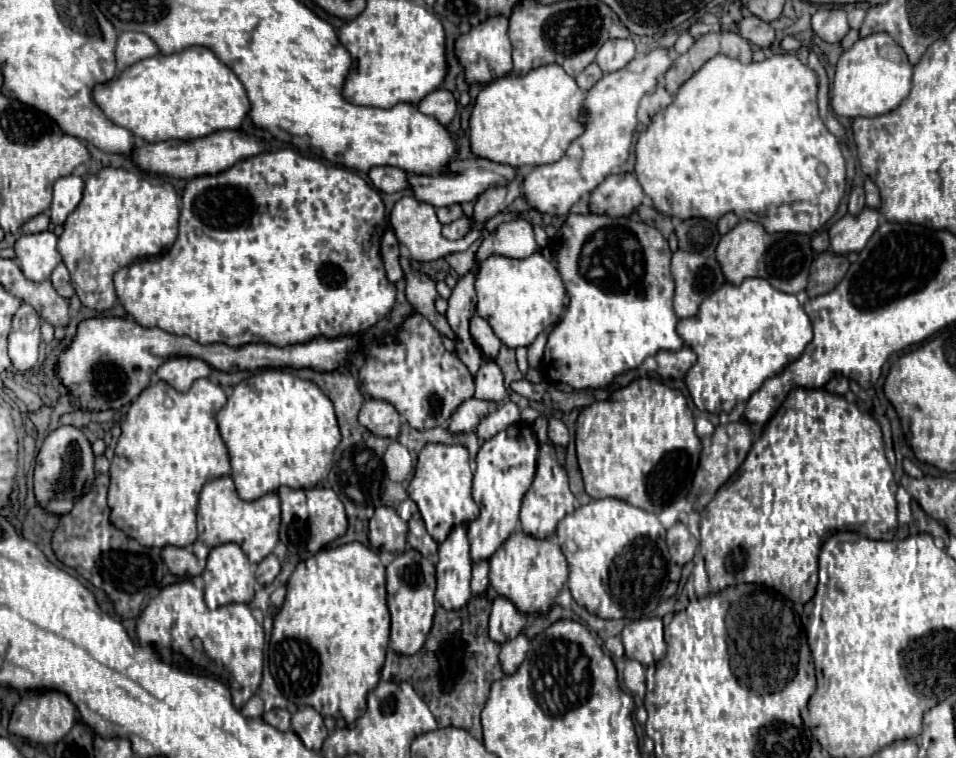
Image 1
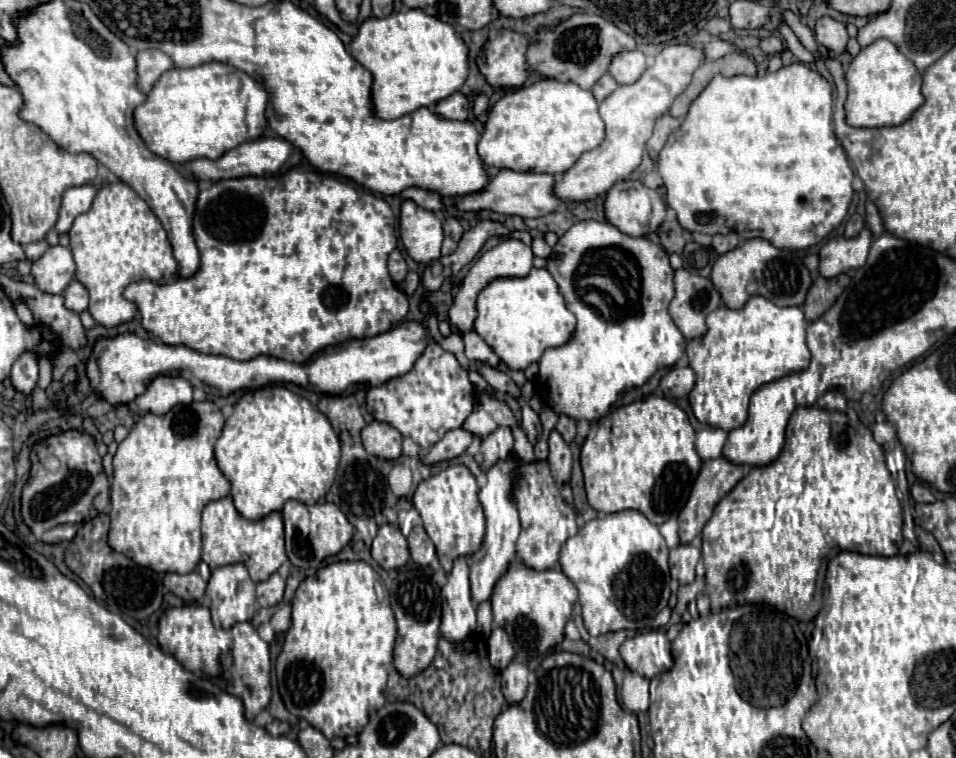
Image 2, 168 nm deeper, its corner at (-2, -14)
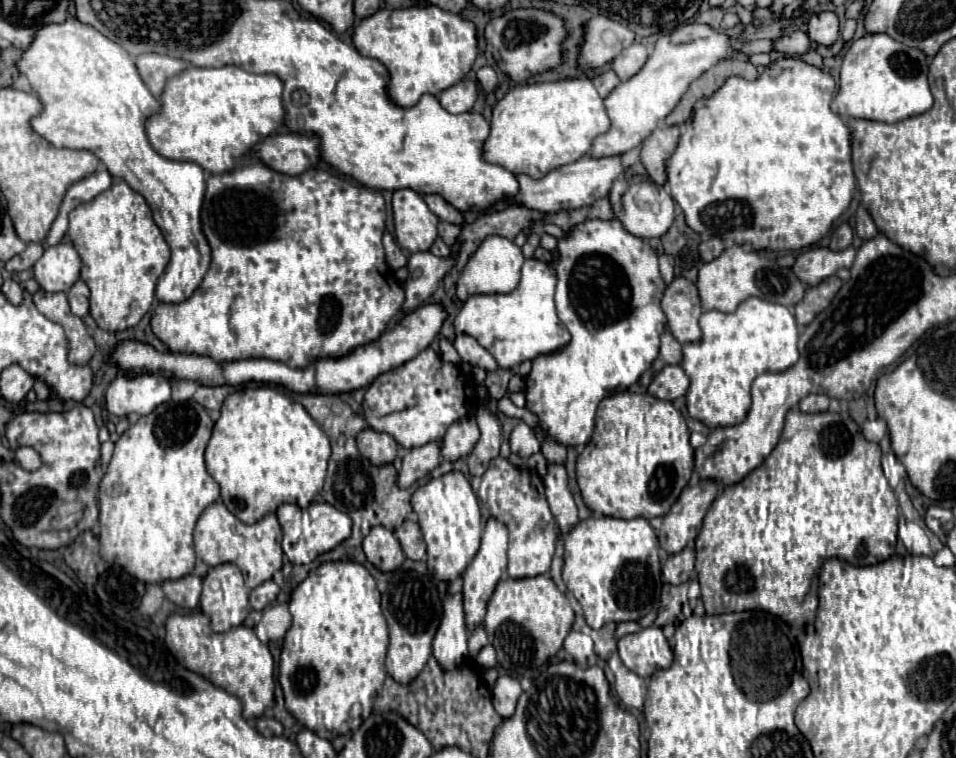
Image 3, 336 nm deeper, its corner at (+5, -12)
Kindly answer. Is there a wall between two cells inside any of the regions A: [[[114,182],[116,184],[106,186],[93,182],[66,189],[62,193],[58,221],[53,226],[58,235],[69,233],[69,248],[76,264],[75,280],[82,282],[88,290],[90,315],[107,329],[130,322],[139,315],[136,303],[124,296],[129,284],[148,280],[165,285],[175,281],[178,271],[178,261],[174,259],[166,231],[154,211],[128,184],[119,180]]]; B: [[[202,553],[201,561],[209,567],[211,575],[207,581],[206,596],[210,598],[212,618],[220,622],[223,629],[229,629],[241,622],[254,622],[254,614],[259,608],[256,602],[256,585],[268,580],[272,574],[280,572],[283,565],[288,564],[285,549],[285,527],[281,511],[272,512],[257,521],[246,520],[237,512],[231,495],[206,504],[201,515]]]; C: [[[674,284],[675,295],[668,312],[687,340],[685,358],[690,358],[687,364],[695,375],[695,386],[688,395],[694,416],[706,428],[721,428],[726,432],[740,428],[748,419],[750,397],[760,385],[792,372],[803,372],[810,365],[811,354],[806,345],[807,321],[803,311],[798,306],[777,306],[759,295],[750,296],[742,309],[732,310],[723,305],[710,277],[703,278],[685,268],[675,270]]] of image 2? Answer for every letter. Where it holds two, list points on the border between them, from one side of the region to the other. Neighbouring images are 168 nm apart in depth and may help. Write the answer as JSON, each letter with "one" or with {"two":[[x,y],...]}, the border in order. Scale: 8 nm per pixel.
{"A":{"two":[[100,184],[91,205],[73,220],[69,232]]},"B":{"two":[[211,571],[228,563],[241,563],[246,568],[249,576],[257,584]]},"C":{"two":[[722,305],[714,309],[705,318],[705,332],[687,341]]}}

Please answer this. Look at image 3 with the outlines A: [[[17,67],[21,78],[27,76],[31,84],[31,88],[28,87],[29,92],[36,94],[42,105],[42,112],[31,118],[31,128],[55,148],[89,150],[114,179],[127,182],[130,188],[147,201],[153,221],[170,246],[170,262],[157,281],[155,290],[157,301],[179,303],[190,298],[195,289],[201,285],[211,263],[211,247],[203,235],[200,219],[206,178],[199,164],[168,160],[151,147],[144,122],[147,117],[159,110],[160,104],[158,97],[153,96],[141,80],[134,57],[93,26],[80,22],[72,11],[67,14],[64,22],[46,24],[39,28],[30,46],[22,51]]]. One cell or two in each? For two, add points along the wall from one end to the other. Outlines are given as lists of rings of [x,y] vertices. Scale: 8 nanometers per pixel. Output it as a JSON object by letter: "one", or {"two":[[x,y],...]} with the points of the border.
{"A":"one"}

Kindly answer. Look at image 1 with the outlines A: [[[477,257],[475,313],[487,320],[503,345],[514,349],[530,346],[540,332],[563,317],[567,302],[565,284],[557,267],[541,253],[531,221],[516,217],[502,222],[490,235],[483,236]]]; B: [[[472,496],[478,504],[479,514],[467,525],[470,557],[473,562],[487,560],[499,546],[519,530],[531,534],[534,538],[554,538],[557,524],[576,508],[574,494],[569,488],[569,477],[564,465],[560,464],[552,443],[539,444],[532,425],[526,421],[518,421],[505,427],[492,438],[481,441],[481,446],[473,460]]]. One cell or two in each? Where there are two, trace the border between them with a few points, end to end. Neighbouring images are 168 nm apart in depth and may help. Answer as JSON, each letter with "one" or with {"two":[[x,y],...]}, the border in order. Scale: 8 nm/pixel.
{"A":{"two":[[539,250],[526,257],[514,258],[493,254],[479,261]]},"B":{"two":[[540,445],[534,476],[522,498],[519,509],[520,529]]}}

